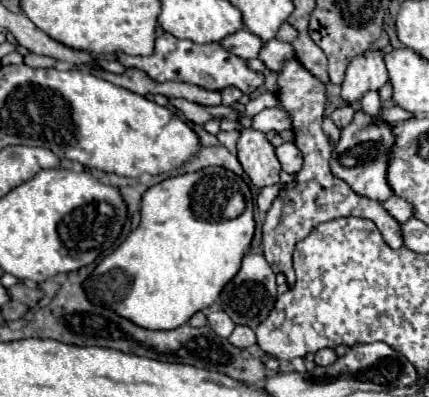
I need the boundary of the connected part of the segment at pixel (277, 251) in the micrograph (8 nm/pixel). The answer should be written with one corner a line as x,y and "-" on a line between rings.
298,60
286,62
284,70
280,72
278,84
280,84
278,98
282,102
280,106
292,116
294,142
304,156
304,166
294,176
294,184
288,186
282,192
282,196
278,194
276,202
272,204
272,208
266,214
266,222
262,228
264,230
262,250
264,250
266,262
272,266
274,272
284,272
288,284
292,286
296,280
294,266
292,266
292,254
294,254
296,244
300,240
304,240
318,224
330,222
336,218
346,218
346,216
372,220
378,226
378,230
382,232
386,244
390,248
400,248
404,244
404,240
400,240
400,222
392,220
392,216
388,216
388,212
384,212
382,202
368,200
366,196
352,192
352,188
348,188
348,184
344,184
344,180
340,180
338,176
332,176
332,170
328,168
336,142
332,142
322,130
324,104
326,104
324,84
316,76
312,76

